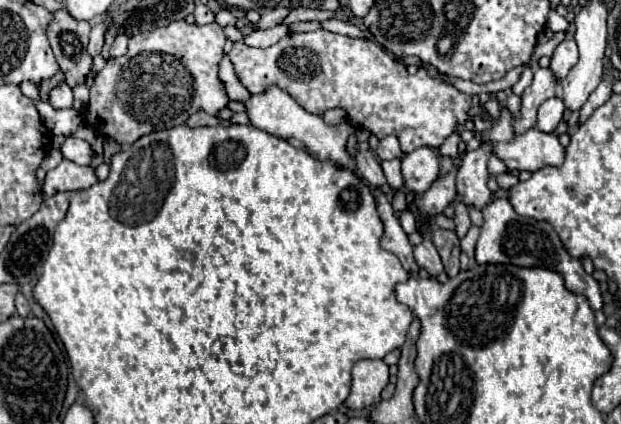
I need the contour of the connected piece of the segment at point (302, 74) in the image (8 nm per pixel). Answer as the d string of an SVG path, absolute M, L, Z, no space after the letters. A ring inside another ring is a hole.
M314 30L302 34L290 32L270 48L250 48L244 42L234 42L230 58L240 82L252 94L260 94L270 86L278 86L288 92L306 112L316 116L322 116L328 108L340 106L346 110L354 126L362 126L378 138L390 134L396 136L404 154L410 154L420 146L440 148L440 144L456 132L456 126L468 120L468 112L472 108L472 96L466 96L454 86L432 78L424 68L418 68L416 74L408 74L406 66L400 60L392 58L380 44L372 40L352 40L342 34L332 34L328 30Z

